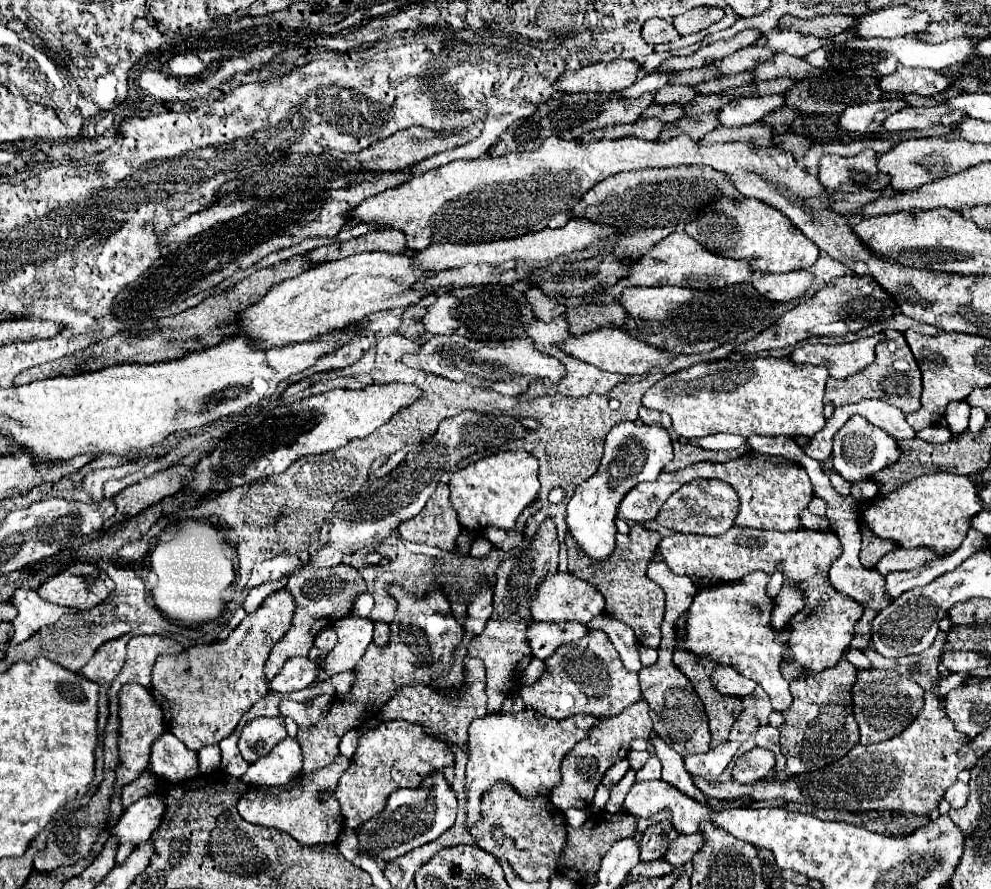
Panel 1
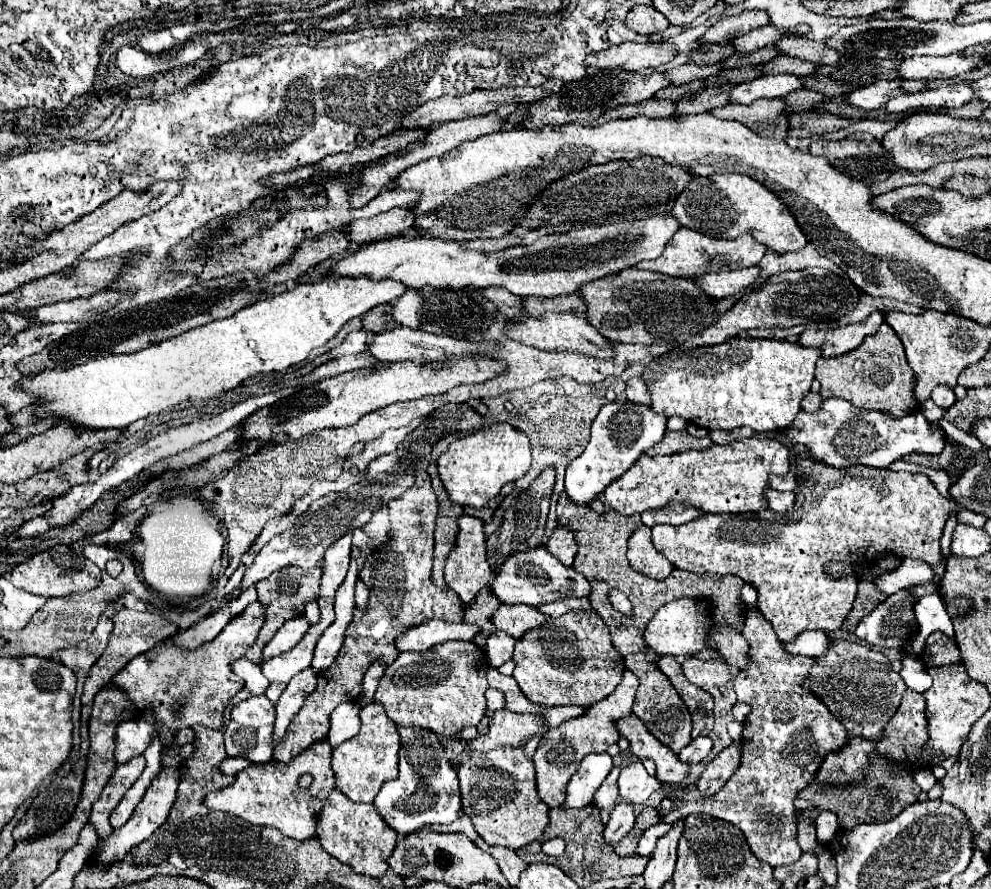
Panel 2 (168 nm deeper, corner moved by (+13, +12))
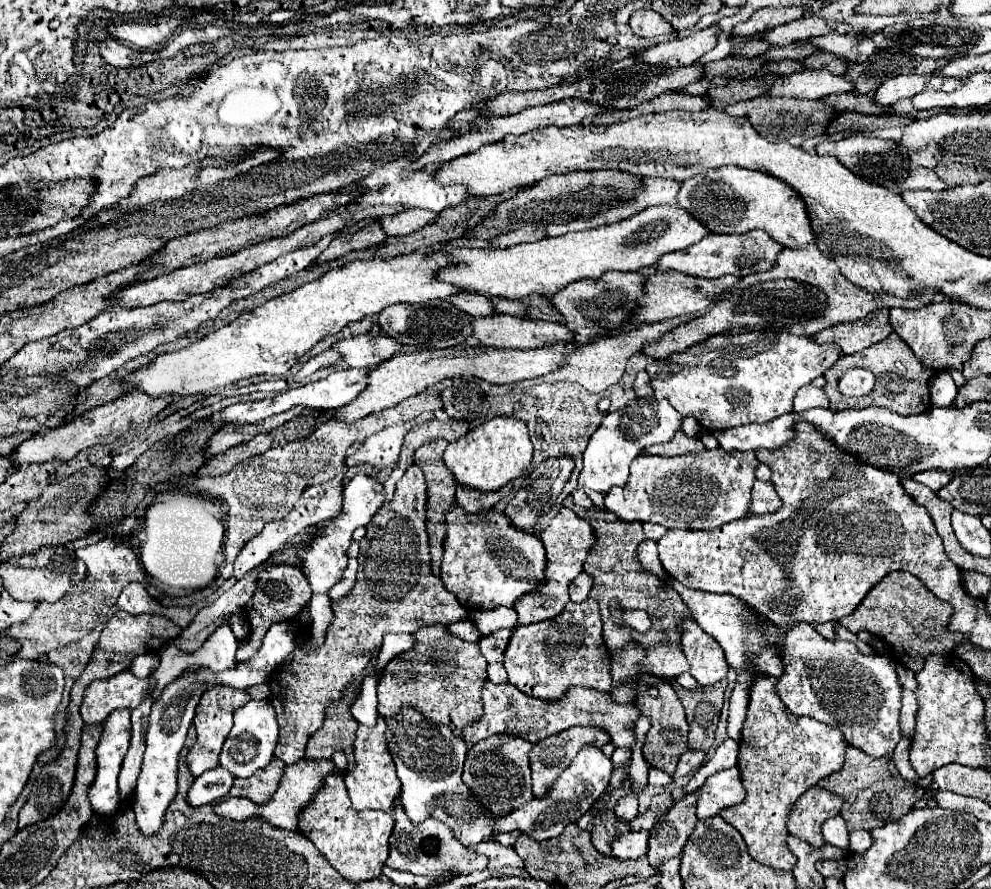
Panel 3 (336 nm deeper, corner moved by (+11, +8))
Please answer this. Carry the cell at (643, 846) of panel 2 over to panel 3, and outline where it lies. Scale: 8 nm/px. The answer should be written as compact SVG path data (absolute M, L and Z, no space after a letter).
M631 831L627 835L617 837L611 843L613 855L619 859L639 859L647 853L647 839L649 839L649 831Z

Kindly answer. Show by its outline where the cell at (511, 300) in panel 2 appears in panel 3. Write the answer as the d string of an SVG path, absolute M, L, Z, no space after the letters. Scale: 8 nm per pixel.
M459 293L459 295L451 295L449 301L459 307L461 311L473 315L473 317L487 317L493 315L495 309L491 307L489 297L479 295L479 293Z

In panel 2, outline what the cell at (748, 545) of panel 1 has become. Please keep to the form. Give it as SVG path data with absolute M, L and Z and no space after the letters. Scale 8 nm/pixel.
M797 457L797 491L795 507L787 513L755 511L749 515L701 515L685 525L657 525L653 527L653 545L663 553L675 569L683 569L695 575L739 575L745 583L757 589L757 607L765 619L773 625L779 641L795 639L807 629L829 629L841 627L843 619L851 611L857 595L857 579L853 573L845 577L833 577L827 573L829 561L875 565L873 561L883 553L893 553L901 559L921 559L933 567L937 579L945 575L945 557L941 555L939 539L943 527L955 509L955 501L939 495L927 475L915 475L905 471L875 469L867 465L851 465L833 469L825 463Z

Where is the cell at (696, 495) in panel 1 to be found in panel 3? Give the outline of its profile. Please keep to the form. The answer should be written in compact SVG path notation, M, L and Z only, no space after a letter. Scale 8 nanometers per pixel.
M643 523L643 531L645 531L645 535L647 535L647 539L653 539L653 541L657 541L665 531L667 531L667 527L663 527L663 525L657 525L657 523Z

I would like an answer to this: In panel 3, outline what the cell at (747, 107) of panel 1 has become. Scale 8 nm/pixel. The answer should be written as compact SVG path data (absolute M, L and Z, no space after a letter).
M799 71L779 77L771 89L769 97L795 97L795 99L821 99L833 93L847 93L853 85L843 77L831 75L829 71Z

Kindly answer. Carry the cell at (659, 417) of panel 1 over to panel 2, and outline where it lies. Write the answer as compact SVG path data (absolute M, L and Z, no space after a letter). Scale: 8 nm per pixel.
M635 375L633 379L627 381L627 399L633 403L643 403L643 405L651 405L649 399L649 389L645 385L645 381L641 379L641 375Z

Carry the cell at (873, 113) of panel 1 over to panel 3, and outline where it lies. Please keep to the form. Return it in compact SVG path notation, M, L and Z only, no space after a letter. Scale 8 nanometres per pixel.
M897 75L887 79L879 91L873 95L873 103L881 107L891 107L899 99L909 99L921 91L937 89L937 91L953 91L961 85L959 79L953 77L935 77L935 75Z

